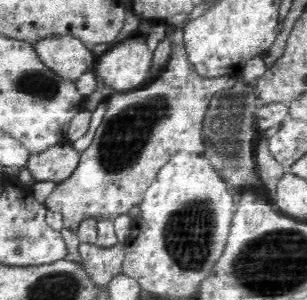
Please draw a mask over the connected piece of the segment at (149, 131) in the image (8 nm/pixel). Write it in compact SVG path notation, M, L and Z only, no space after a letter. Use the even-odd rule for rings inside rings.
M174 29L176 51L162 75L147 88L133 93L110 92L103 125L95 128L94 143L82 155L80 168L68 181L58 183L43 201L44 209L63 215L64 228L77 232L86 218L114 219L144 201L146 192L164 165L176 153L204 155L204 123L212 101L238 85L238 77L208 79L197 73L186 51L184 33Z

